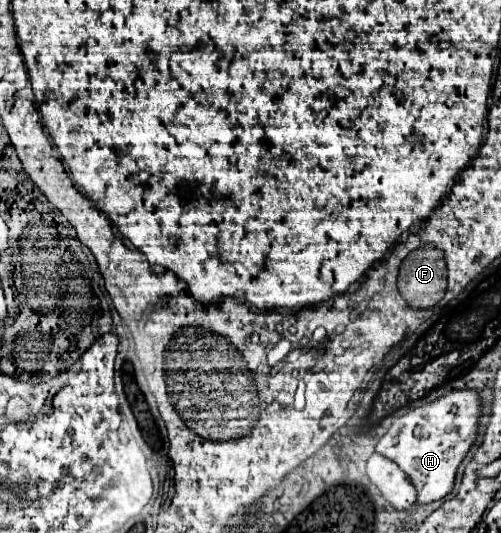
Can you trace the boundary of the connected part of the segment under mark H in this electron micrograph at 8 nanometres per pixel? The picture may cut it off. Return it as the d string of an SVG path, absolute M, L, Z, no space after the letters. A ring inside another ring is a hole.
M469 390L449 392L425 406L399 416L377 442L375 452L393 460L417 490L417 506L445 498L453 490L455 472L475 442L479 422L479 398Z

